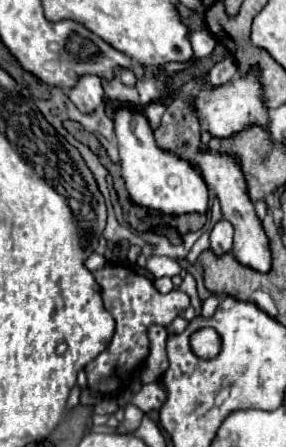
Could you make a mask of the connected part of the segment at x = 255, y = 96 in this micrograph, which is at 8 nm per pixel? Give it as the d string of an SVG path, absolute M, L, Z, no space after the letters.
M253 70L251 74L247 74L245 78L233 78L227 84L227 96L217 96L217 90L213 90L209 84L201 88L199 96L193 100L197 104L197 112L199 112L199 120L201 124L207 124L207 130L211 132L211 136L217 138L227 138L237 130L243 130L249 124L261 124L267 126L269 124L269 114L267 108L263 104L263 88L257 80L257 70Z

